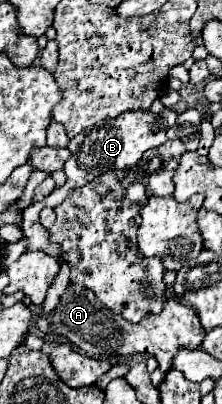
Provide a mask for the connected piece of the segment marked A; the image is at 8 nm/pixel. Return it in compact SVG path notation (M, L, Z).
M74 282L66 286L58 306L52 310L50 316L52 316L50 324L52 330L68 338L76 348L80 348L88 356L100 358L100 356L128 356L148 352L158 360L162 372L170 370L176 348L180 346L200 348L204 338L204 330L200 326L200 320L196 318L196 312L190 306L182 306L174 298L164 302L160 314L146 314L138 324L132 324L124 320L120 314L110 312L88 288L74 286Z

